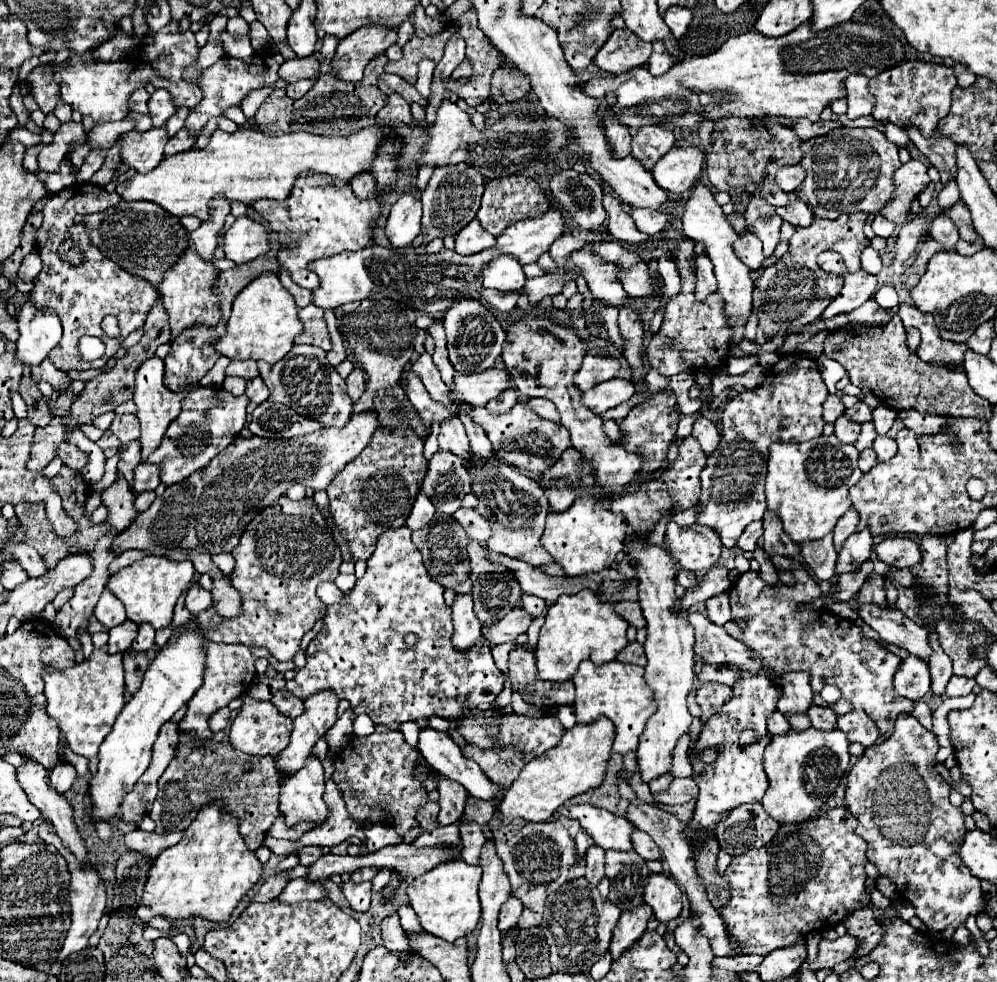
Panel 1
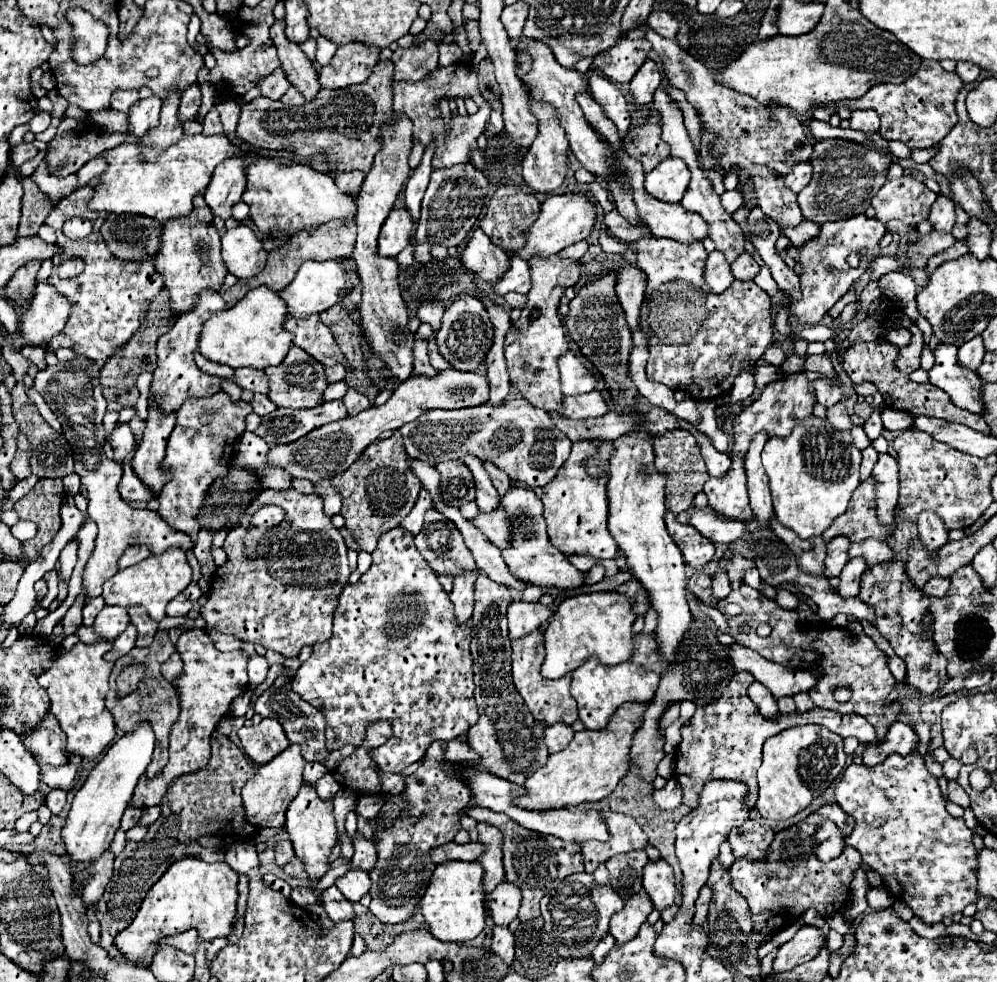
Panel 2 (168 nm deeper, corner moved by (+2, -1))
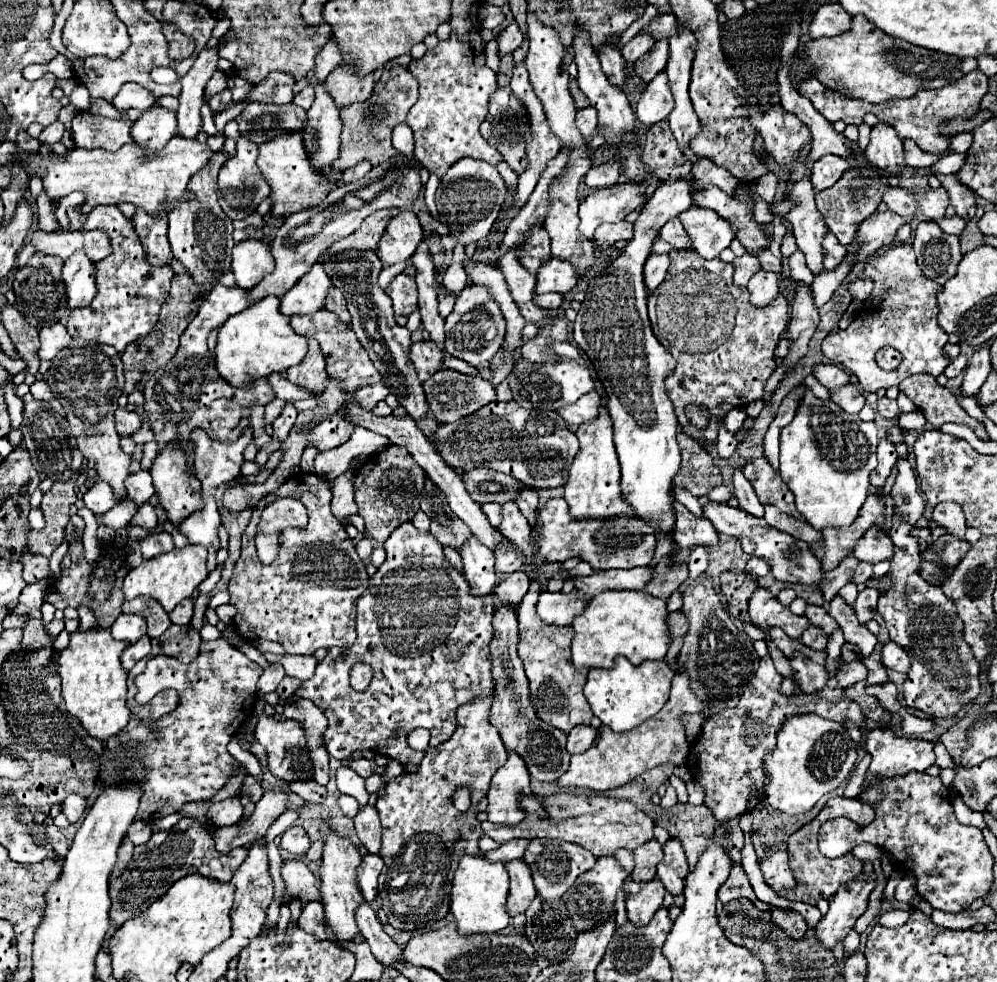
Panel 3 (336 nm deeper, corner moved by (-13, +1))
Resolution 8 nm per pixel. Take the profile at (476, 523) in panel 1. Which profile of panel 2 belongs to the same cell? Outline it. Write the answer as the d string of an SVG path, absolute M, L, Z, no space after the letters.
M502 509L478 513L476 519L472 519L472 525L476 525L496 547L508 547L508 515Z

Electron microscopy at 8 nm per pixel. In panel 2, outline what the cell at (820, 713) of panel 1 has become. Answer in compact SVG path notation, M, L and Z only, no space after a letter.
M798 693L794 697L794 703L796 703L796 713L806 713L806 711L814 709L814 703L812 703L812 699L810 699L808 693Z

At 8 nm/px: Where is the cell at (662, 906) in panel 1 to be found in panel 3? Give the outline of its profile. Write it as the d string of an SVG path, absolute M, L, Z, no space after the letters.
M669 839L663 845L663 851L665 851L665 857L657 867L657 879L665 885L665 889L671 895L679 895L685 887L685 877L689 873L683 845L679 845L677 839Z

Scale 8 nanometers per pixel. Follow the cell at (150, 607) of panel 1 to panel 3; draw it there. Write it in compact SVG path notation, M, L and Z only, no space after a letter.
M187 545L183 549L173 549L169 553L157 555L149 561L143 561L139 567L131 569L129 575L123 581L123 593L125 599L135 599L137 595L149 595L157 599L163 609L169 613L179 605L183 599L191 597L191 593L197 589L197 585L209 575L207 571L207 547L203 545Z

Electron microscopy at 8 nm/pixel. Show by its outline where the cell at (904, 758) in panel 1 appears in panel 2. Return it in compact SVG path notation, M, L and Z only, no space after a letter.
M916 745L916 749L912 749L912 753L910 753L908 757L900 757L898 753L892 753L890 757L886 757L886 761L882 761L880 765L876 765L876 767L872 767L872 769L868 769L866 765L854 765L854 763L852 763L852 765L844 771L840 783L836 785L836 803L838 803L844 811L852 811L852 815L856 815L856 827L854 827L854 831L850 833L850 837L843 838L839 829L833 822L830 820L821 821L814 835L814 853L818 855L818 859L830 861L830 859L834 859L834 857L838 857L838 855L841 854L845 845L856 847L856 849L862 853L864 863L866 863L868 867L872 867L872 871L876 871L876 873L882 875L882 881L884 881L884 885L888 887L888 893L890 893L894 899L904 901L904 903L914 911L914 915L916 915L918 919L922 919L924 923L928 923L928 925L940 923L944 917L954 917L956 913L962 913L966 905L970 905L970 903L976 901L976 897L978 897L978 895L976 895L976 867L978 867L978 861L976 861L976 847L974 847L974 843L972 843L972 831L966 827L964 819L956 819L956 817L952 817L952 815L946 811L946 799L944 799L944 795L942 795L942 791L940 791L940 787L938 787L936 777L926 769L926 763L924 763L924 759L922 759L922 755L920 755L920 751L918 751L918 745Z

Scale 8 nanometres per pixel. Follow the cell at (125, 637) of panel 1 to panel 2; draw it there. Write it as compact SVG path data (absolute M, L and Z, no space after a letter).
M130 623L126 627L126 631L120 633L120 637L116 637L116 641L112 641L112 651L108 651L104 659L106 661L118 661L134 647L134 641L136 641L136 627Z

